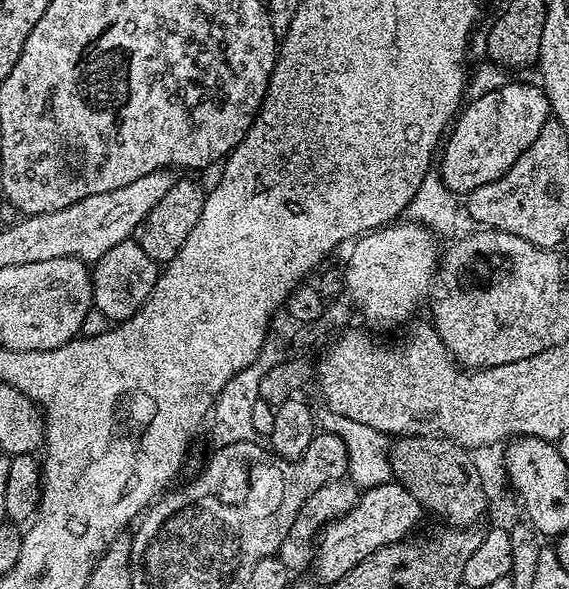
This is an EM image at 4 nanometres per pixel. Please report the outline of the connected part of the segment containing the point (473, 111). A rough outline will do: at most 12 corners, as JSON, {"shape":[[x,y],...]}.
{"shape":[[538,83],[473,98],[440,149],[455,195],[500,179],[552,117]]}

